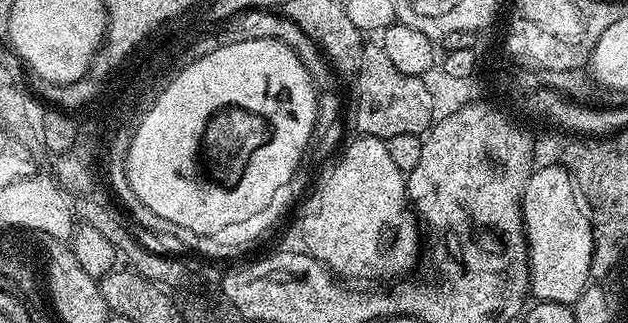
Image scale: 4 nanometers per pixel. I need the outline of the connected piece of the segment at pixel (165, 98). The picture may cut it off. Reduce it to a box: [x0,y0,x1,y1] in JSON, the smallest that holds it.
[125,39,318,232]

